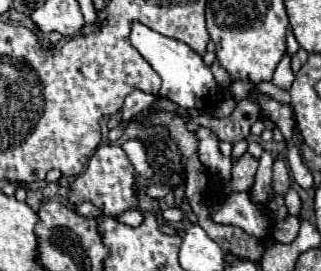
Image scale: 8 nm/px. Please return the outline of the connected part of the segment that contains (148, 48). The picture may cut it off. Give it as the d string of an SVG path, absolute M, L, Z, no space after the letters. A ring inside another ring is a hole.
M132 22L130 32L130 44L142 54L142 58L160 74L162 88L160 96L176 102L180 108L196 108L196 110L208 110L220 96L220 88L214 82L214 76L210 68L202 62L202 58L184 42L168 38L160 32L152 32L152 28Z

